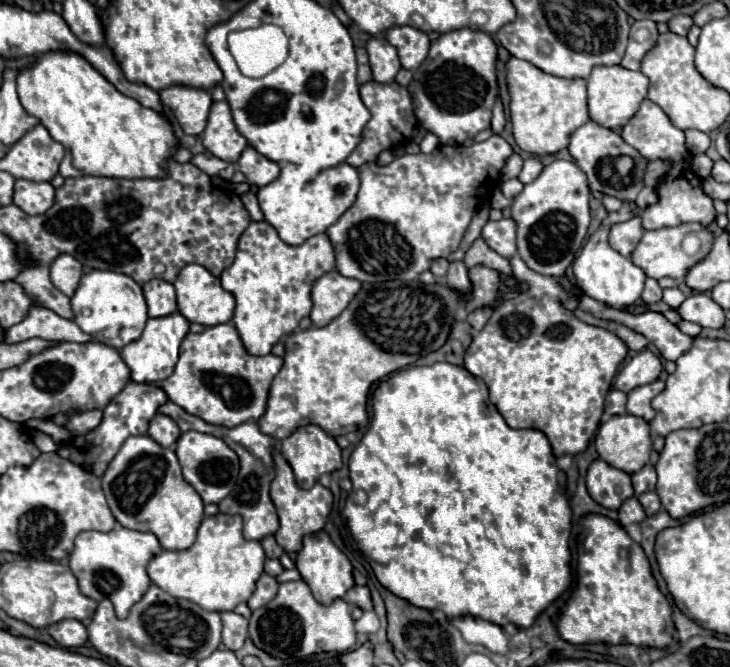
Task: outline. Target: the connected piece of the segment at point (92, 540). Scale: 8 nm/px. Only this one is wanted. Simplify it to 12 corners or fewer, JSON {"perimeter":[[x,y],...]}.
{"perimeter":[[81,532],[69,556],[79,590],[119,618],[147,592],[151,532]]}

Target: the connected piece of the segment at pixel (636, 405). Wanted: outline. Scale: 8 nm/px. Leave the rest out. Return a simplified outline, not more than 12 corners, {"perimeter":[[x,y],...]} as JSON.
{"perimeter":[[665,382],[633,388],[627,412],[651,422],[655,410],[651,400],[663,392]]}

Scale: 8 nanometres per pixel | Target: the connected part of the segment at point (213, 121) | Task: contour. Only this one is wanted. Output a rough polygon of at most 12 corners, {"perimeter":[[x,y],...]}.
{"perimeter":[[225,100],[211,104],[203,132],[207,152],[237,162],[247,140]]}

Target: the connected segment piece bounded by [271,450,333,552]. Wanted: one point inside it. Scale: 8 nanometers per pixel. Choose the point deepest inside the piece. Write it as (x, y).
(301, 512)

